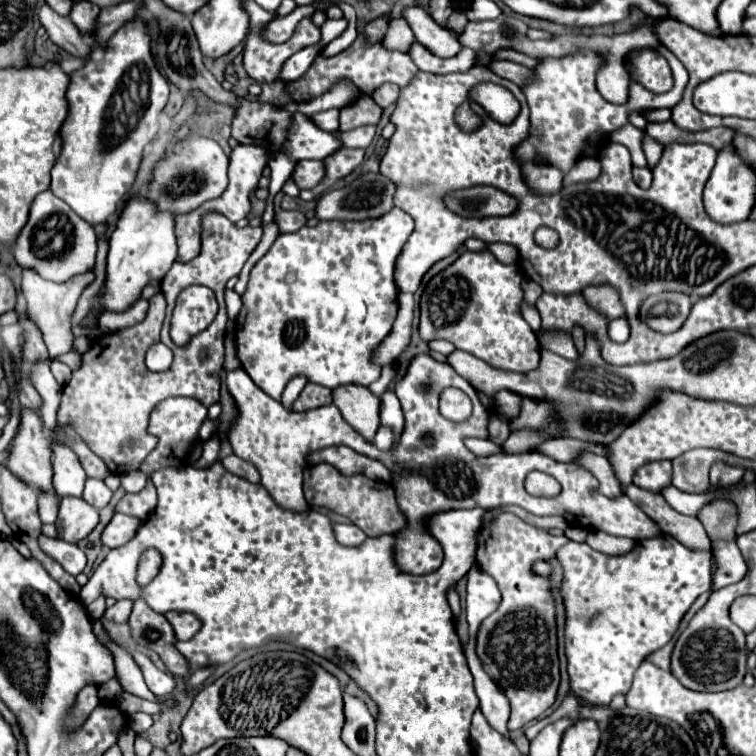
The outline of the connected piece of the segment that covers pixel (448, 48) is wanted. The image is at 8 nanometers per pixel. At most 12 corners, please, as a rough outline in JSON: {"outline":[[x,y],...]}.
{"outline":[[422,7],[402,17],[436,57],[454,57],[460,41]]}

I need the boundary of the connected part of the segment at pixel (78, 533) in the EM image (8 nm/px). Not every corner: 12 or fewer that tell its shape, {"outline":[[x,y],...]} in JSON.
{"outline":[[64,497],[58,535],[78,543],[96,527],[98,511],[84,499]]}

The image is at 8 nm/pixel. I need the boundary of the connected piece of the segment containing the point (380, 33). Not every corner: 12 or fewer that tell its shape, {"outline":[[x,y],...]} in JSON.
{"outline":[[378,17],[365,27],[368,43],[385,36],[389,21]]}

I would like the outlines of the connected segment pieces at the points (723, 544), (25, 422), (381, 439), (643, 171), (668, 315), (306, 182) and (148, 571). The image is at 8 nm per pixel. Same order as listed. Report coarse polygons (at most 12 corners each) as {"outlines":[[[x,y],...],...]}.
{"outlines":[[[714,541],[712,591],[737,583],[748,567],[736,541]],[[20,409],[8,469],[52,491],[52,449],[36,411]],[[380,427],[374,445],[380,451],[392,447],[390,429]],[[633,167],[633,178],[642,189],[652,183],[652,171]],[[682,293],[648,297],[640,319],[654,331],[672,333],[690,313]],[[298,161],[292,179],[300,189],[324,177],[322,161]],[[146,549],[138,565],[138,584],[147,585],[158,574],[161,554]]]}

